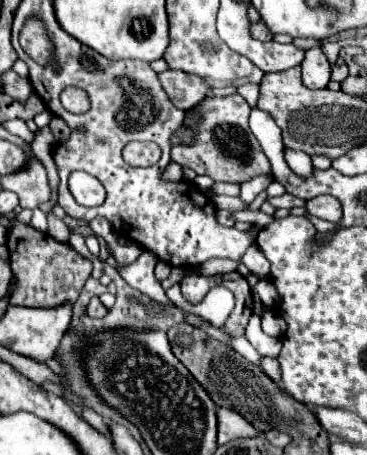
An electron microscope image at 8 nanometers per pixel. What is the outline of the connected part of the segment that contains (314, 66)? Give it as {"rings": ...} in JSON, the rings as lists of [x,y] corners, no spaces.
{"rings":[[[309,48],[305,52],[303,68],[303,84],[309,88],[325,88],[331,78],[331,64],[327,62],[321,48]]]}

